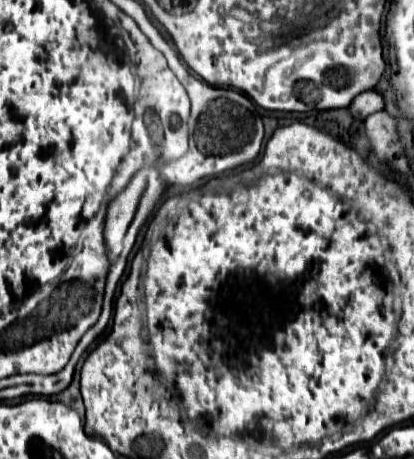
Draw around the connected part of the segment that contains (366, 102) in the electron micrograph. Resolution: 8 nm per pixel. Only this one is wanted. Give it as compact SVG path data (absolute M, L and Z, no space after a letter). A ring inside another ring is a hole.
M367 90L367 92L359 94L359 96L353 100L353 104L351 104L349 108L351 108L353 116L365 120L369 114L383 110L383 108L385 108L385 100L383 100L383 96L381 96L379 92Z

